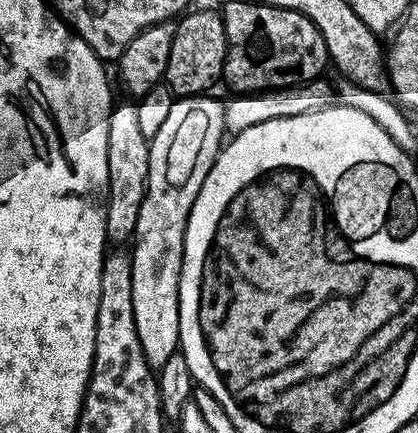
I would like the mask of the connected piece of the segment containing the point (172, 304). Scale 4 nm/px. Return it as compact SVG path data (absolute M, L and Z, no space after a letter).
M202 93L190 98L177 97L162 128L158 128L148 144L148 187L138 212L134 235L136 247L131 247L130 253L134 324L138 328L138 341L142 343L142 356L146 356L149 366L156 372L180 349L180 269L184 259L186 224L194 200L226 138L224 102L208 97L212 96Z

